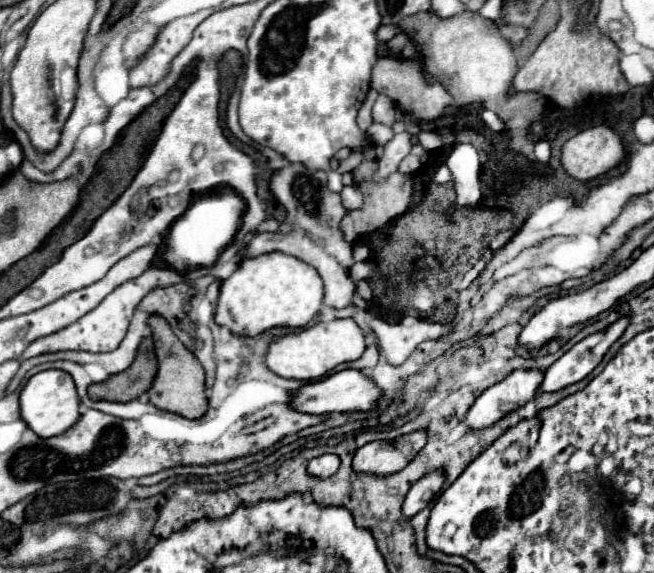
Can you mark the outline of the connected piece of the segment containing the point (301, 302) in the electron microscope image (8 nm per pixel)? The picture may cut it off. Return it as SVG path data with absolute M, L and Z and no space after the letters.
M269 252L269 254L261 254L257 258L245 258L239 264L239 268L227 280L221 282L221 294L219 294L219 302L217 302L215 322L219 326L229 328L237 336L255 338L275 326L303 328L321 310L321 306L323 306L323 282L319 278L317 270L311 268L309 264L301 262L295 256L289 256L283 252Z

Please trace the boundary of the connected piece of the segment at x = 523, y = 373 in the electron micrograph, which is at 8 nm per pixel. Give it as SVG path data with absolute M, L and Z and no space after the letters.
M515 370L499 384L487 388L465 416L467 430L483 430L499 422L511 410L517 410L535 396L543 380L541 370Z

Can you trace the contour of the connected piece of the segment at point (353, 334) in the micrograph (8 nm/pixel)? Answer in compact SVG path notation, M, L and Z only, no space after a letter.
M331 320L331 322L319 322L315 326L303 328L299 332L281 336L271 342L265 364L269 370L273 370L281 378L301 380L301 382L313 382L321 380L325 374L329 374L335 366L343 362L355 362L365 352L365 334L357 326L355 320Z

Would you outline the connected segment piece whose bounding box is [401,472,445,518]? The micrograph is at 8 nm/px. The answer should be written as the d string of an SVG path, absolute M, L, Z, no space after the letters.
M431 472L421 480L417 480L403 500L403 508L401 508L403 516L413 518L419 510L423 510L439 494L443 480L445 480L443 472Z

